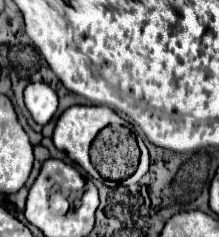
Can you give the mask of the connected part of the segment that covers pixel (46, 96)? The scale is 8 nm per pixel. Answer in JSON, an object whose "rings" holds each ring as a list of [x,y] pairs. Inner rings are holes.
{"rings":[[[31,83],[25,89],[25,105],[39,125],[47,125],[57,111],[57,93],[47,83]]]}

